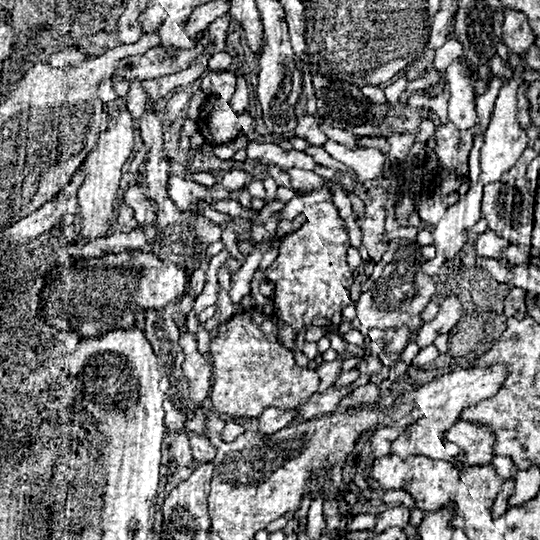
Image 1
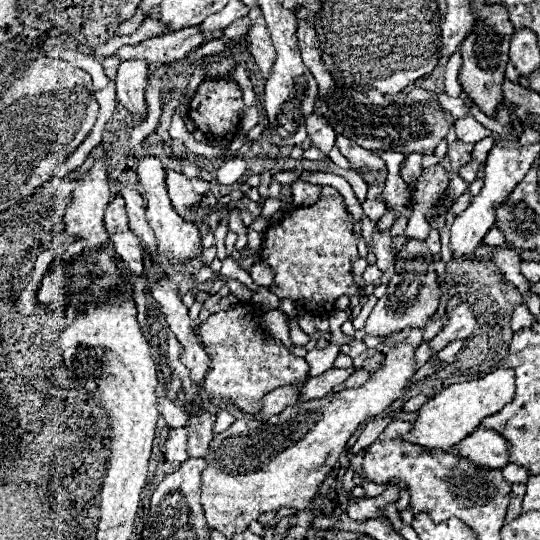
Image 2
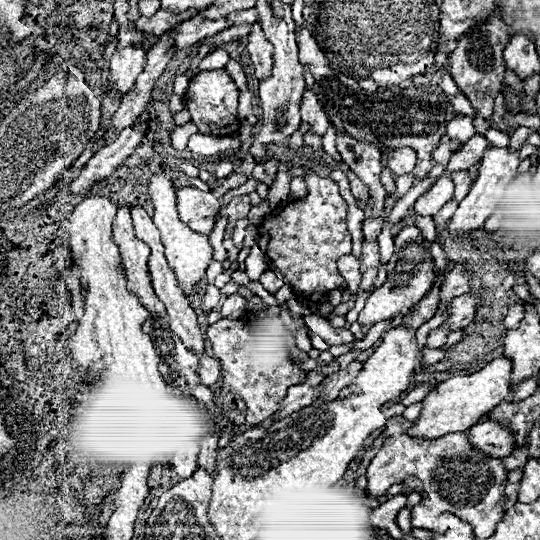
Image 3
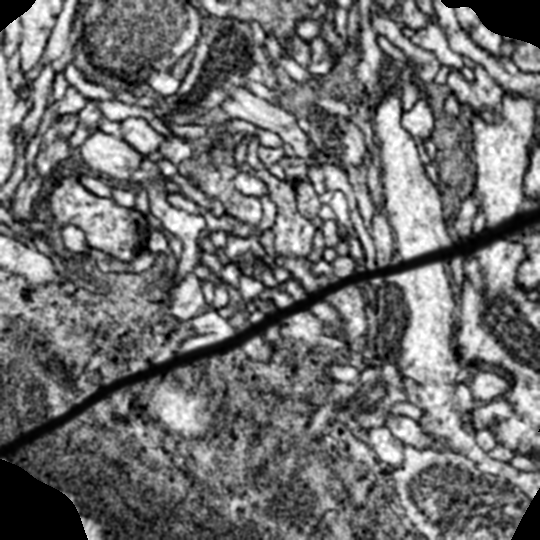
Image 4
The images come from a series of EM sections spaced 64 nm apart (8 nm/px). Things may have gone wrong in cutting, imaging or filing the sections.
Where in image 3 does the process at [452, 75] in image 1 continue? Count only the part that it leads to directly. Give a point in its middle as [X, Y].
[461, 128]

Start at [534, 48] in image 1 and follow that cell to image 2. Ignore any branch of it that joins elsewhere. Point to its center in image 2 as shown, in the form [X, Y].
[539, 81]

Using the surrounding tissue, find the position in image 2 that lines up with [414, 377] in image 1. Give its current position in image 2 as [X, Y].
[422, 389]

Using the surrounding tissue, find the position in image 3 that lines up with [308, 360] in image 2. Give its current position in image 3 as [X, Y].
[314, 367]

